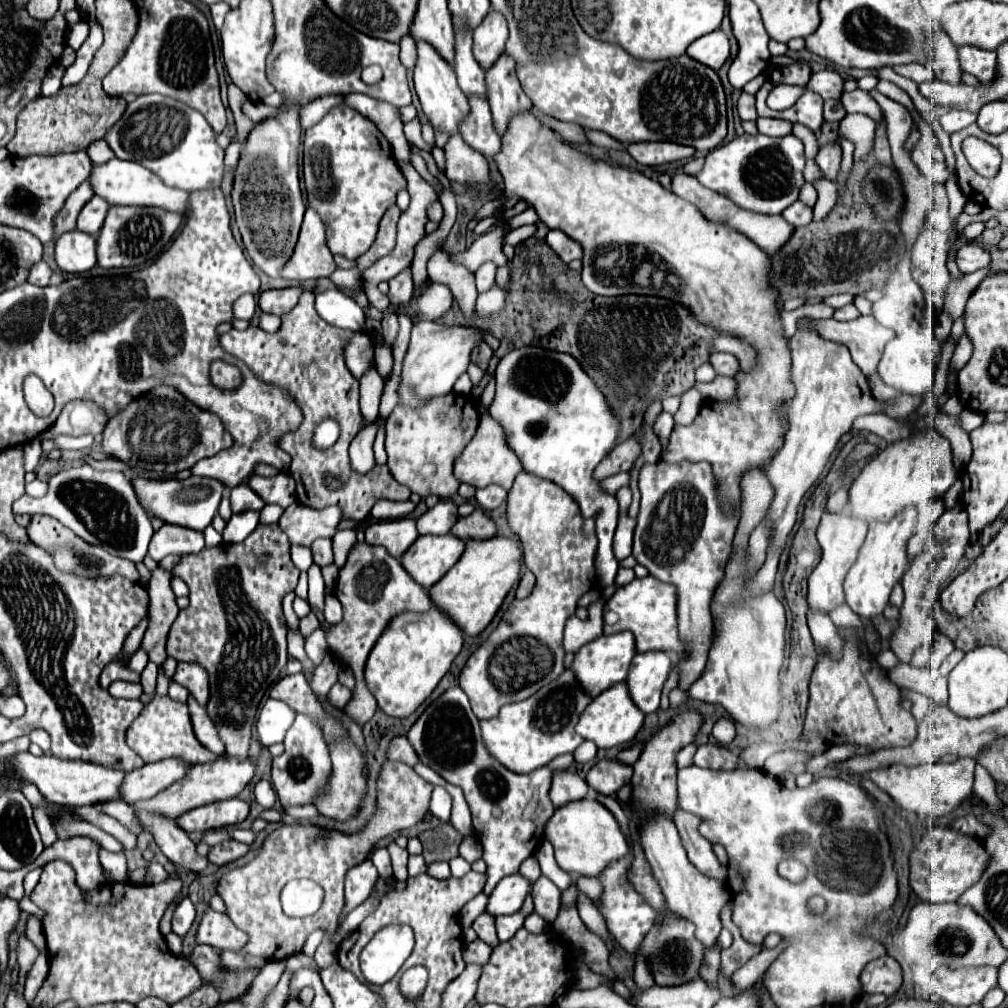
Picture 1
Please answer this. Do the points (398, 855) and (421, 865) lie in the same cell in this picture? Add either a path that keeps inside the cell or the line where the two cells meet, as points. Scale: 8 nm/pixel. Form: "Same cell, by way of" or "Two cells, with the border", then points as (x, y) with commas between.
Two cells, with the border (408, 878), (409, 874), (407, 866), (410, 855)

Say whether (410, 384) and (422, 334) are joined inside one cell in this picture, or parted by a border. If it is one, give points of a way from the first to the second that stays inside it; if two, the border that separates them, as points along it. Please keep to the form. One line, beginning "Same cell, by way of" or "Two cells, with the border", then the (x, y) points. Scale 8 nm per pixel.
Same cell, by way of (431, 357)

